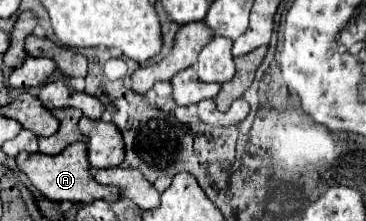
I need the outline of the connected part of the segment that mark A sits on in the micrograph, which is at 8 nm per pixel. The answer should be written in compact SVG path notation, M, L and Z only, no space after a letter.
M74 143L68 145L62 153L58 155L42 155L42 153L20 153L16 157L16 165L20 171L24 171L28 175L28 179L32 181L32 185L50 201L62 203L62 201L70 201L70 203L90 203L96 199L106 199L108 202L116 201L120 197L118 188L104 189L102 185L94 183L88 161L86 161L86 143Z

